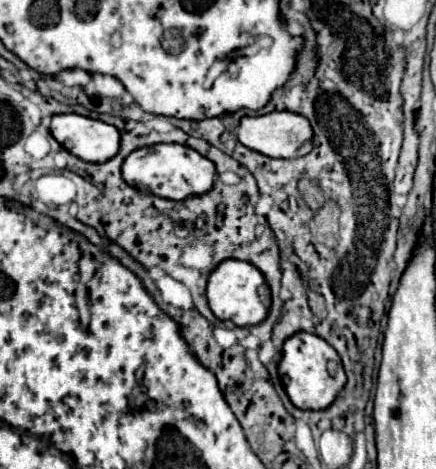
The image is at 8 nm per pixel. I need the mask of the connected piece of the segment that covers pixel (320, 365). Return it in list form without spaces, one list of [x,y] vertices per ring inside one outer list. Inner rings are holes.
[[[298,331],[284,341],[282,357],[278,363],[278,375],[290,401],[298,409],[326,409],[338,397],[346,383],[346,375],[338,353],[324,339],[306,331]],[[330,365],[336,367],[332,369]]]

